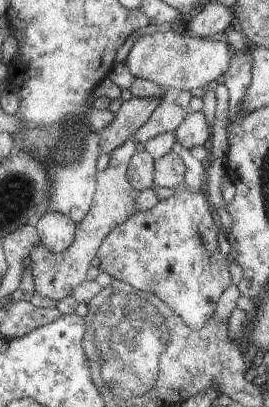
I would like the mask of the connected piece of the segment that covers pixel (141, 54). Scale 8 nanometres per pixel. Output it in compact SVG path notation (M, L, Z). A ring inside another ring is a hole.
M171 29L139 38L123 63L135 78L149 80L164 89L191 91L203 88L224 75L224 71L229 69L232 54L232 49L222 40L180 35Z

